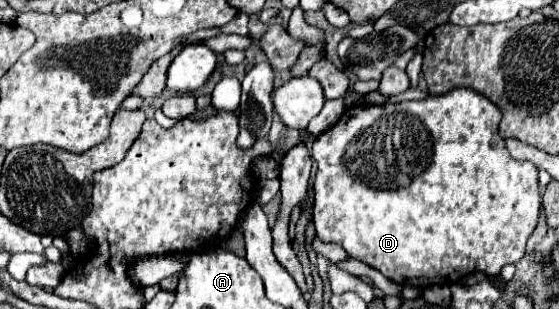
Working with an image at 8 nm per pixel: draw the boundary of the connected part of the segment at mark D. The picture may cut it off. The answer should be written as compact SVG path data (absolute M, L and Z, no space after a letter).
M455 88L441 96L427 96L425 100L407 100L399 104L359 104L343 112L339 122L323 132L315 144L313 144L313 158L317 162L317 174L313 182L313 196L315 196L315 208L313 208L313 224L317 230L317 238L321 242L333 242L345 248L345 252L351 258L357 258L371 268L379 270L385 278L401 284L401 286L413 286L413 288L425 288L433 284L455 284L459 278L471 274L471 272L483 272L483 274L499 274L503 266L515 264L525 254L525 244L529 236L533 234L537 220L539 220L539 208L541 208L541 194L537 184L537 168L531 162L521 162L511 158L507 152L505 140L497 134L497 126L501 120L499 108L485 96L479 96L471 88Z

